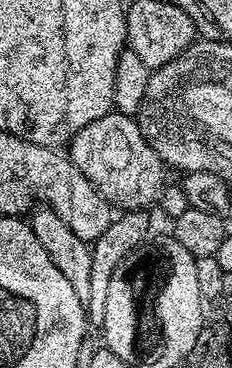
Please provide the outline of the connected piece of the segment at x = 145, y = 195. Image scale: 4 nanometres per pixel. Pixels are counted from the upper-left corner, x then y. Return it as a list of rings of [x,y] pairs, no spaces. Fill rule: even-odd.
[[[112,111],[101,119],[89,123],[89,127],[81,127],[77,135],[69,142],[69,156],[71,162],[93,183],[93,187],[106,199],[107,204],[119,211],[147,211],[150,205],[163,193],[163,160],[149,147],[145,135],[141,135],[141,127],[134,116]]]

